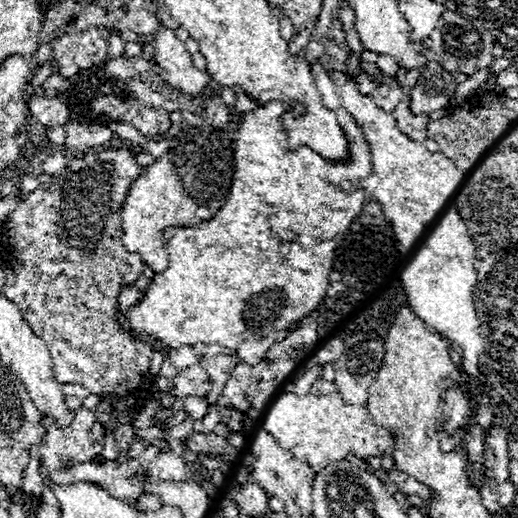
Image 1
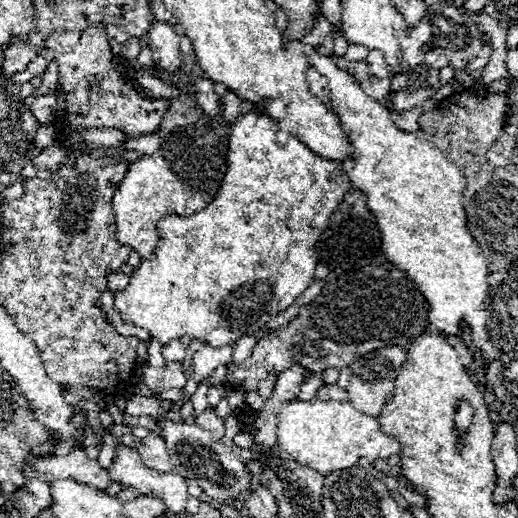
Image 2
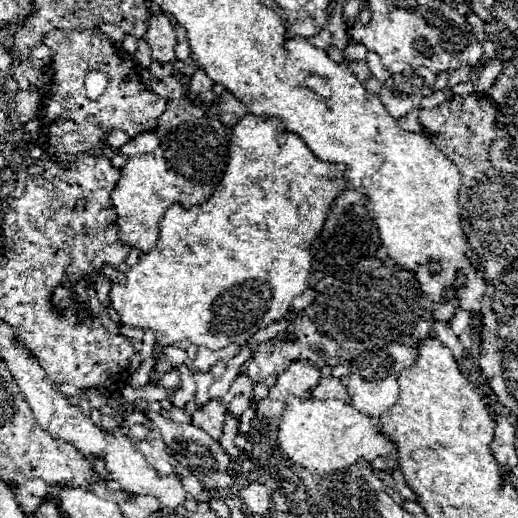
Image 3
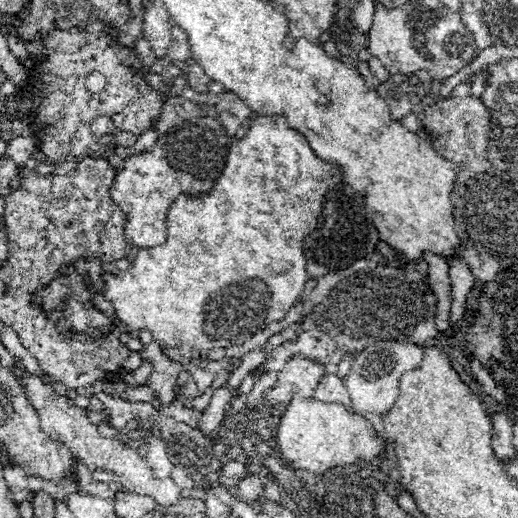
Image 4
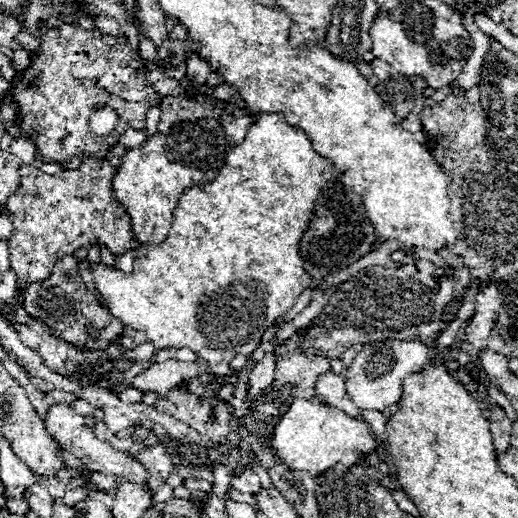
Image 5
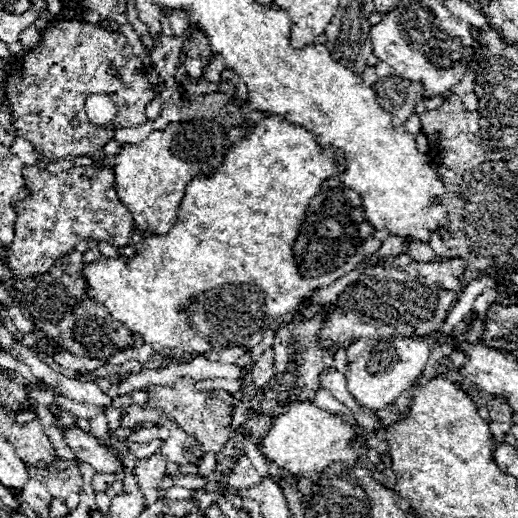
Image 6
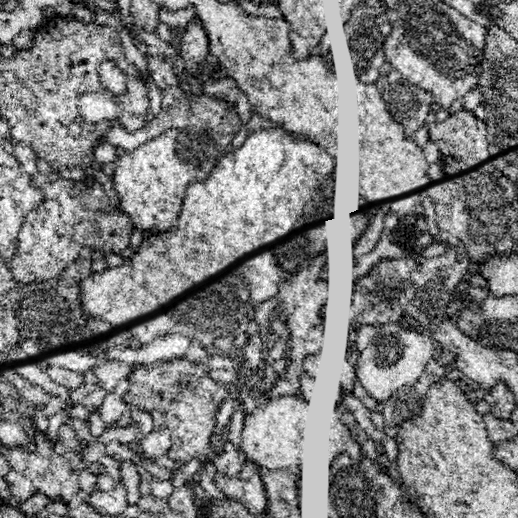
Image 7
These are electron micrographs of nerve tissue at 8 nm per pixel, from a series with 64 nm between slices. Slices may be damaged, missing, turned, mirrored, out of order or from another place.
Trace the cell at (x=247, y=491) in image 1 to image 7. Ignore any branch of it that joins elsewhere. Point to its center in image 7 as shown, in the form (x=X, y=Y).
(x=227, y=463)

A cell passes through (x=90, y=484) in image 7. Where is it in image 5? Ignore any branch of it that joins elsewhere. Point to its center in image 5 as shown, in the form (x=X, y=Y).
(x=103, y=482)

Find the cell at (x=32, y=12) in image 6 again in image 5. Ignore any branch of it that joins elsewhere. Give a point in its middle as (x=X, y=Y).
(x=1, y=31)

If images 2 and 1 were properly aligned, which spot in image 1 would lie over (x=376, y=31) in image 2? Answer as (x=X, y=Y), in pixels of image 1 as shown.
(x=387, y=38)

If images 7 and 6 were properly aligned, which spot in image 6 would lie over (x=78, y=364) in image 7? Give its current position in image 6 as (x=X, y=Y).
(x=89, y=377)

